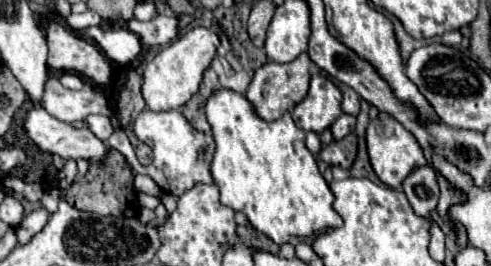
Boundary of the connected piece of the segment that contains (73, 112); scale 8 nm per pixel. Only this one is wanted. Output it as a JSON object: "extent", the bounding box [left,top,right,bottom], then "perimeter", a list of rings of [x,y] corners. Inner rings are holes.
{"extent":[38,77,112,123],"perimeter":[[[50,77],[46,81],[44,99],[40,99],[38,105],[44,107],[56,119],[66,123],[84,121],[86,115],[90,113],[100,113],[100,115],[112,113],[108,101],[102,95],[98,95],[94,89],[72,91],[62,87],[56,77]]]}

